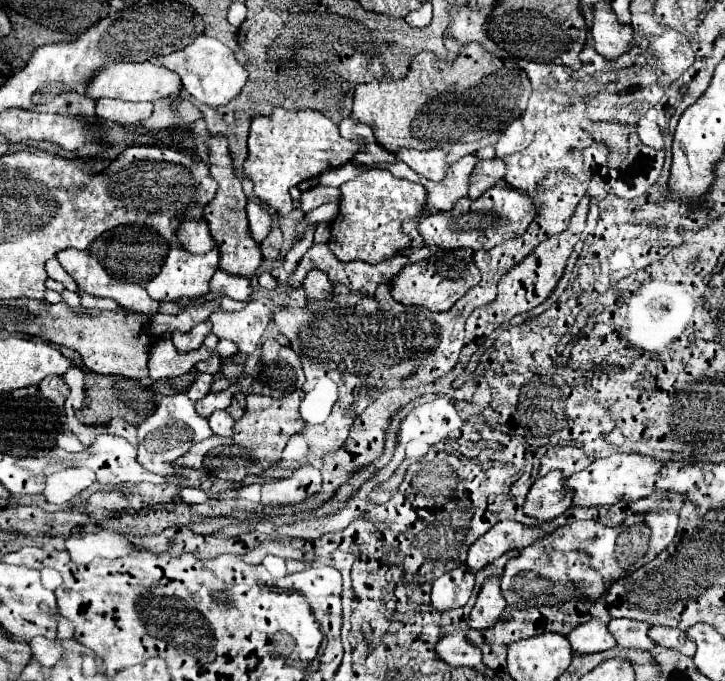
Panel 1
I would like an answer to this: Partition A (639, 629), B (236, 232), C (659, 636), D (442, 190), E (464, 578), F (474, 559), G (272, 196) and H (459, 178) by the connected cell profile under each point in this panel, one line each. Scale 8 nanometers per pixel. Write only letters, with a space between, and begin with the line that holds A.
A
B
C
D H
E
F
G

